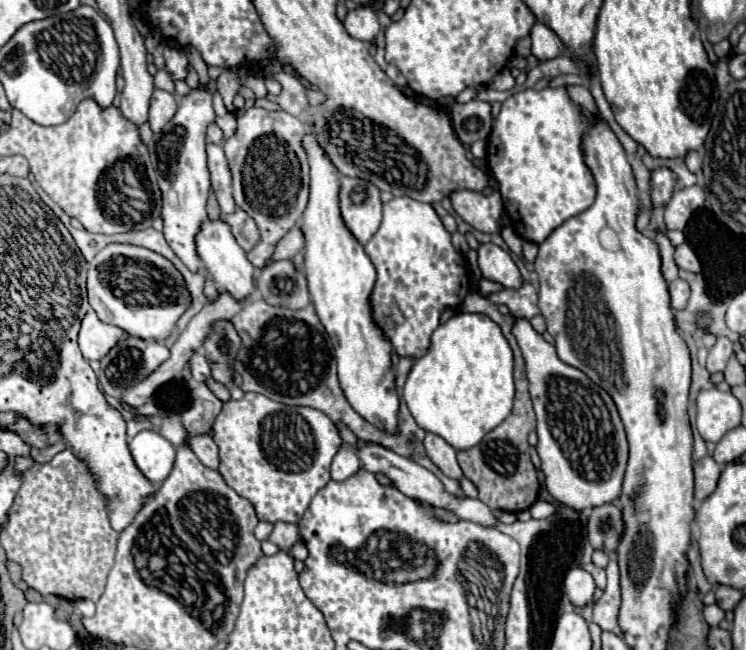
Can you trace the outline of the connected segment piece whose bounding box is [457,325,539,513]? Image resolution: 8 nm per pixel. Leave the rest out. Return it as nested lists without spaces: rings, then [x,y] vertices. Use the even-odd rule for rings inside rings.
[[[501,325],[501,331],[507,337],[513,349],[513,355],[515,355],[515,407],[511,415],[499,427],[495,427],[491,433],[487,433],[481,439],[481,443],[477,443],[471,449],[457,451],[457,461],[461,465],[463,475],[477,487],[479,499],[485,505],[489,505],[493,511],[519,513],[519,511],[529,509],[537,501],[537,493],[539,493],[539,479],[531,463],[531,453],[529,453],[529,443],[527,443],[527,437],[531,429],[535,427],[535,413],[533,413],[533,405],[531,405],[529,391],[527,391],[529,381],[525,377],[523,355],[511,333],[511,327]]]

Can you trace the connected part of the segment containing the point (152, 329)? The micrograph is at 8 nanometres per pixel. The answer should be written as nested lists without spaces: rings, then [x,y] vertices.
[[[107,245],[103,251],[99,251],[87,267],[87,293],[89,293],[89,305],[103,323],[121,327],[125,333],[133,337],[153,341],[167,339],[179,317],[191,305],[191,293],[177,267],[163,255],[137,245]]]

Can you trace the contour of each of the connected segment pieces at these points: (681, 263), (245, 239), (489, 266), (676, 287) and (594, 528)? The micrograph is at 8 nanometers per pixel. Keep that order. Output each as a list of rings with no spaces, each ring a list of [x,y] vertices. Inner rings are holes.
[[[683,243],[683,245],[675,247],[673,259],[675,259],[675,263],[677,263],[677,267],[679,267],[679,269],[693,271],[693,273],[697,273],[697,271],[701,269],[699,259],[697,259],[697,255],[695,255],[695,251],[693,251],[693,249],[691,249],[687,243]]]
[[[237,209],[233,215],[225,215],[223,219],[231,225],[231,231],[233,231],[237,243],[245,251],[251,251],[259,243],[259,229],[257,229],[255,221],[245,211]]]
[[[481,243],[479,249],[479,269],[485,279],[497,281],[507,289],[521,287],[521,273],[507,251],[495,243]]]
[[[675,279],[669,283],[669,297],[671,297],[671,307],[673,309],[683,309],[689,299],[689,285],[683,279]]]
[[[617,505],[593,507],[589,515],[589,541],[595,549],[611,553],[617,549],[623,535],[621,509]]]

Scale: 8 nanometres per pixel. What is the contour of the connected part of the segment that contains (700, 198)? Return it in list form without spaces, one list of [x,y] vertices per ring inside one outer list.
[[[687,187],[673,195],[671,203],[665,207],[665,225],[667,229],[683,231],[696,211],[704,205],[705,195],[701,187]]]

